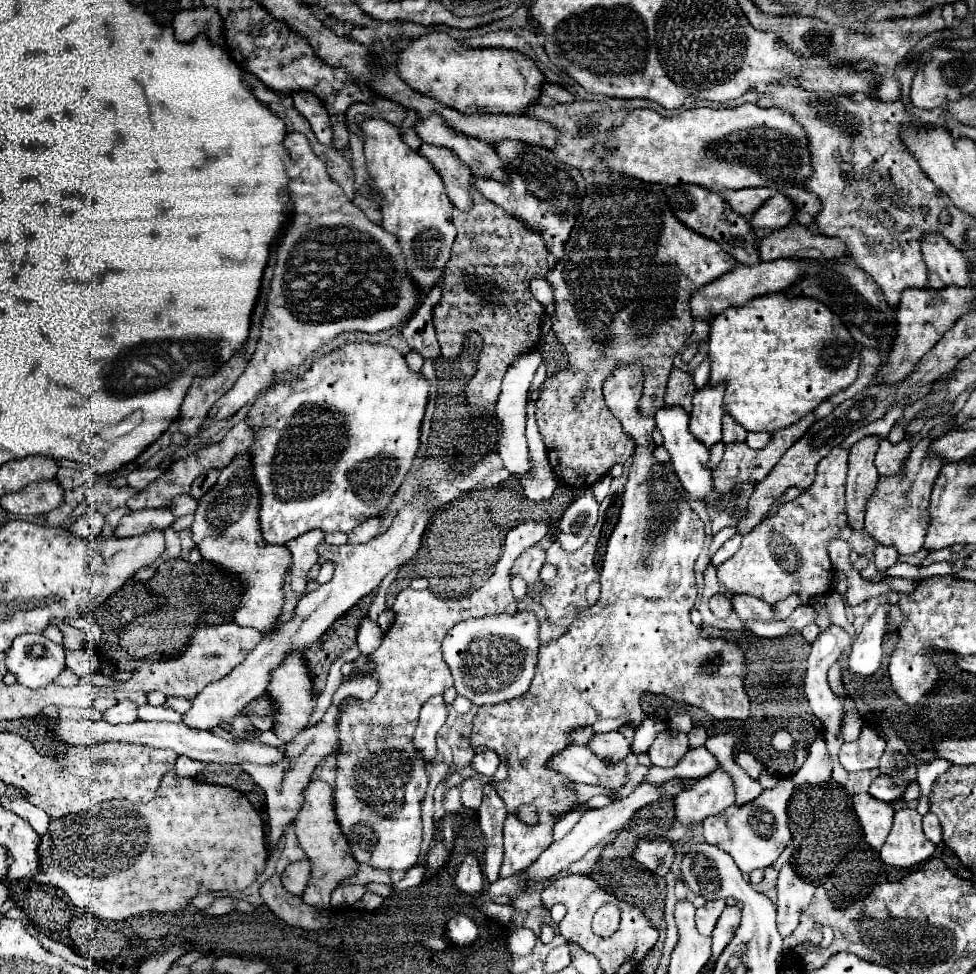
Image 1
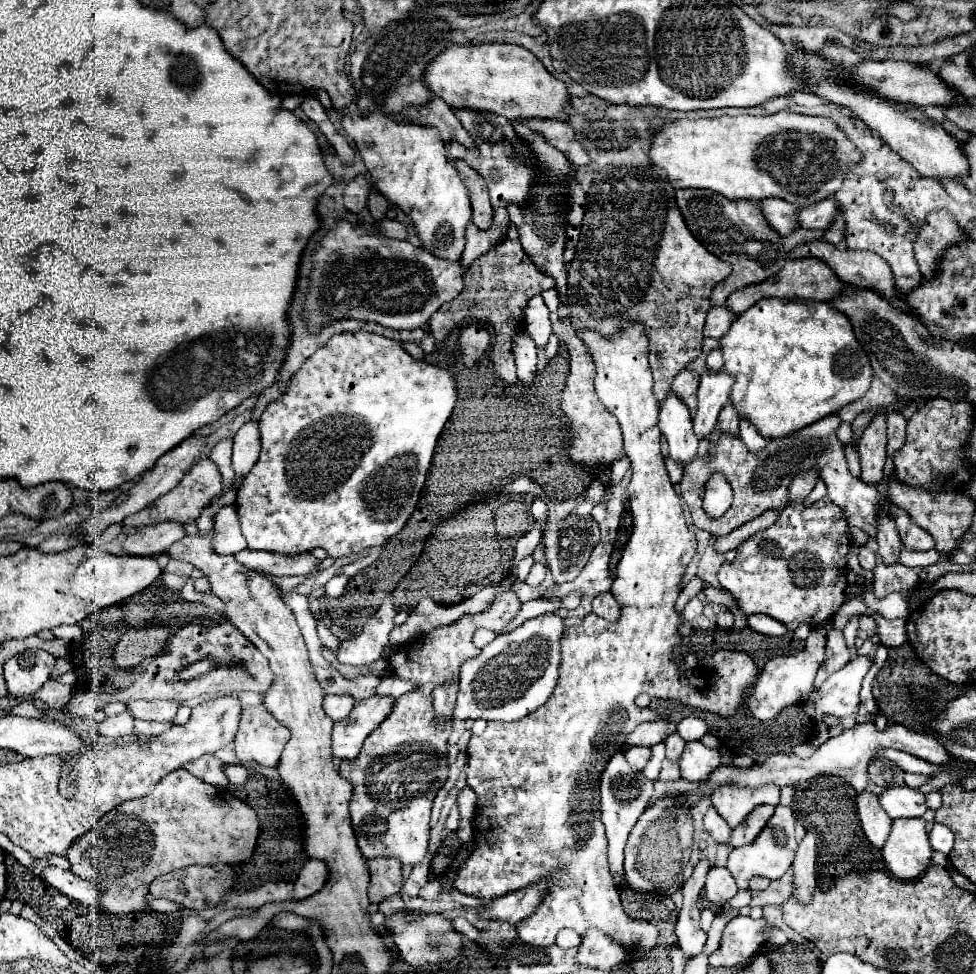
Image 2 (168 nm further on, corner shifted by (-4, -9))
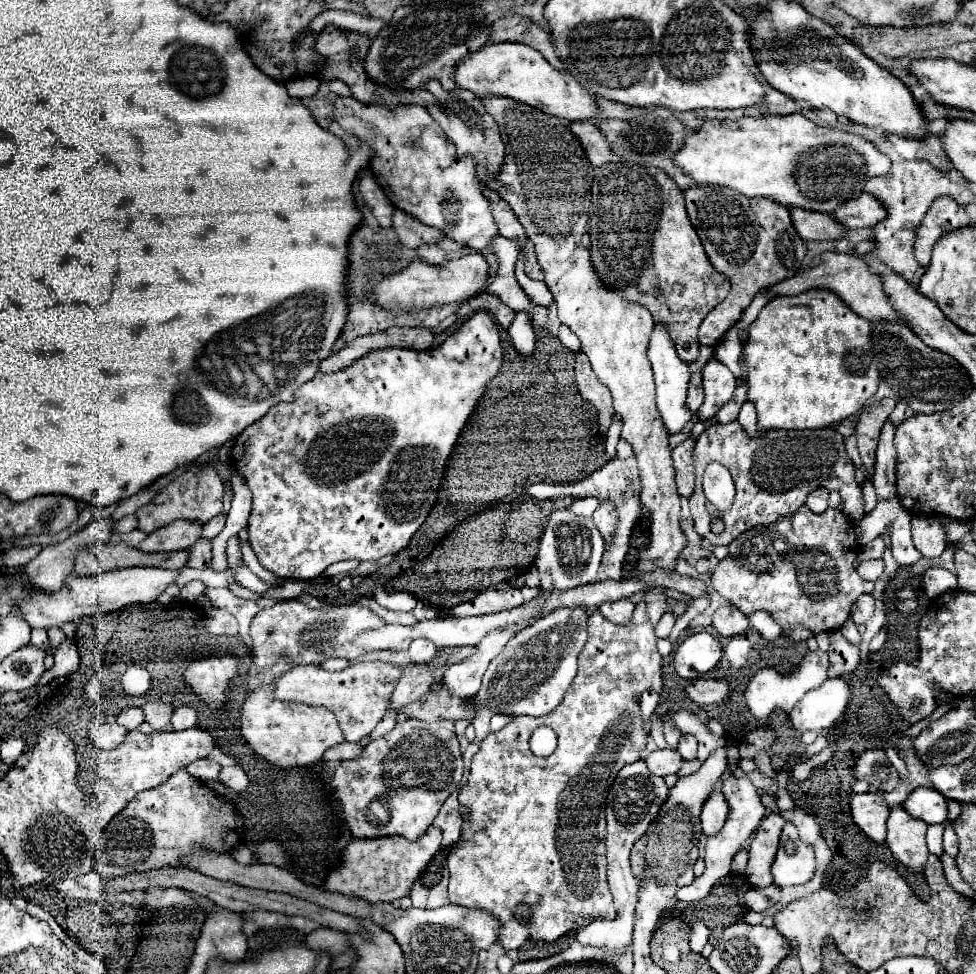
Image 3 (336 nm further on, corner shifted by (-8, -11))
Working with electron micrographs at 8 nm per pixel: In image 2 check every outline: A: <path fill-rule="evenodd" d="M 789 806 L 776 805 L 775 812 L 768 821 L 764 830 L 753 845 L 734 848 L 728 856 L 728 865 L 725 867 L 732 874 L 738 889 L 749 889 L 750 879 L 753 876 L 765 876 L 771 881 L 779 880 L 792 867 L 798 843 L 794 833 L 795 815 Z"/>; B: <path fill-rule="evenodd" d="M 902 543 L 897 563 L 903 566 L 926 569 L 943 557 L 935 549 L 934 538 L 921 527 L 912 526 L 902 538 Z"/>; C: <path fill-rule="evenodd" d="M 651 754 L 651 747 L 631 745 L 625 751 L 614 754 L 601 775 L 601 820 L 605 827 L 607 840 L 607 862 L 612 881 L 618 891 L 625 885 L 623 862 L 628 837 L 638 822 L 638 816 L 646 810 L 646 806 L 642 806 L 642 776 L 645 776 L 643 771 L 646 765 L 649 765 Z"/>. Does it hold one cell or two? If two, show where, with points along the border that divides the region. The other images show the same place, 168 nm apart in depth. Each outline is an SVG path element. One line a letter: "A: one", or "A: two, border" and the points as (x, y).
A: one
B: two, border (903, 545), (911, 549), (934, 549)
C: two, border (623, 751), (625, 759), (635, 769), (642, 771)

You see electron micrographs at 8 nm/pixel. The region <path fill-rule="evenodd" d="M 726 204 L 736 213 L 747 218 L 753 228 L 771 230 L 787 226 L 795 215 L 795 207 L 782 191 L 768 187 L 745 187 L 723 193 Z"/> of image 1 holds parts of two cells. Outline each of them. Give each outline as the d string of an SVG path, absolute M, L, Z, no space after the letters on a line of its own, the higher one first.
M745 187L729 190L723 193L726 204L736 213L751 218L753 211L774 194L774 189L768 187Z
M774 191L767 201L763 201L758 209L753 211L751 218L747 218L747 224L753 228L768 228L771 230L787 226L793 219L795 207L788 196L782 191Z

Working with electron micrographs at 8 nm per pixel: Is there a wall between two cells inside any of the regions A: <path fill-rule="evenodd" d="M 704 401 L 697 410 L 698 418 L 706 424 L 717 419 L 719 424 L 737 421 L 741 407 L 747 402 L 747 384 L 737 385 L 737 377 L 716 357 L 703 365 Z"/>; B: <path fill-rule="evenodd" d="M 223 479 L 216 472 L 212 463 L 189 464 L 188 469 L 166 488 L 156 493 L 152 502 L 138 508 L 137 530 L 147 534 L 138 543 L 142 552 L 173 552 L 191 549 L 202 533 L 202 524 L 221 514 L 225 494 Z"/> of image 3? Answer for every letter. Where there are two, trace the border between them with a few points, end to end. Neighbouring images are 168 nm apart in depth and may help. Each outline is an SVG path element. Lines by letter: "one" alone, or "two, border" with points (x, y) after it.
A: two, border (737, 385), (727, 401), (715, 417)
B: two, border (201, 524), (195, 520), (179, 518), (147, 534)

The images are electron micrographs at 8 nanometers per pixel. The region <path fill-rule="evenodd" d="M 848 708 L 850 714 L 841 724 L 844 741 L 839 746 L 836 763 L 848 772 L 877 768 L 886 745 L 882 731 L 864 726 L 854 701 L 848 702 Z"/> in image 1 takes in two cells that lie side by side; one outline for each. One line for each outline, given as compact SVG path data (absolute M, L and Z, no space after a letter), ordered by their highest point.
M854 701L848 702L848 708L850 714L844 719L843 724L841 724L841 732L844 741L854 742L860 738L860 732L861 728L864 727L864 722L858 715Z
M864 726L857 741L843 741L839 746L836 763L848 772L877 768L885 745L886 740L883 739L882 731Z

